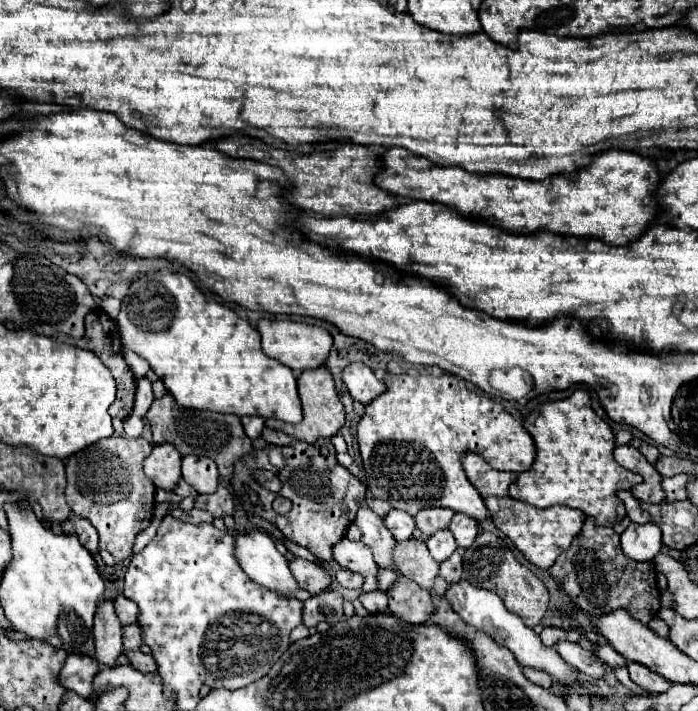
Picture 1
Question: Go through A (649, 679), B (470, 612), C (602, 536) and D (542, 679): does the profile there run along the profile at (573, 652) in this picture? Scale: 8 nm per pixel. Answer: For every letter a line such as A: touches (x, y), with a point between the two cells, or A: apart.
A: apart
B: touches (563, 658)
C: apart
D: apart

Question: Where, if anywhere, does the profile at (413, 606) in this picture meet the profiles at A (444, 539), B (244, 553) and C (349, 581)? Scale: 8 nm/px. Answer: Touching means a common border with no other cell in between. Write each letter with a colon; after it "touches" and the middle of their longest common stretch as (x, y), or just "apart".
A: apart
B: apart
C: apart

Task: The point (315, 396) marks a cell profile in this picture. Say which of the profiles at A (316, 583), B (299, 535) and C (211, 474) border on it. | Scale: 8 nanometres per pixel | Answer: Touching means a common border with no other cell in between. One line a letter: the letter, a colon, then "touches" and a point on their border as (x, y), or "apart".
A: apart
B: touches (311, 443)
C: apart

